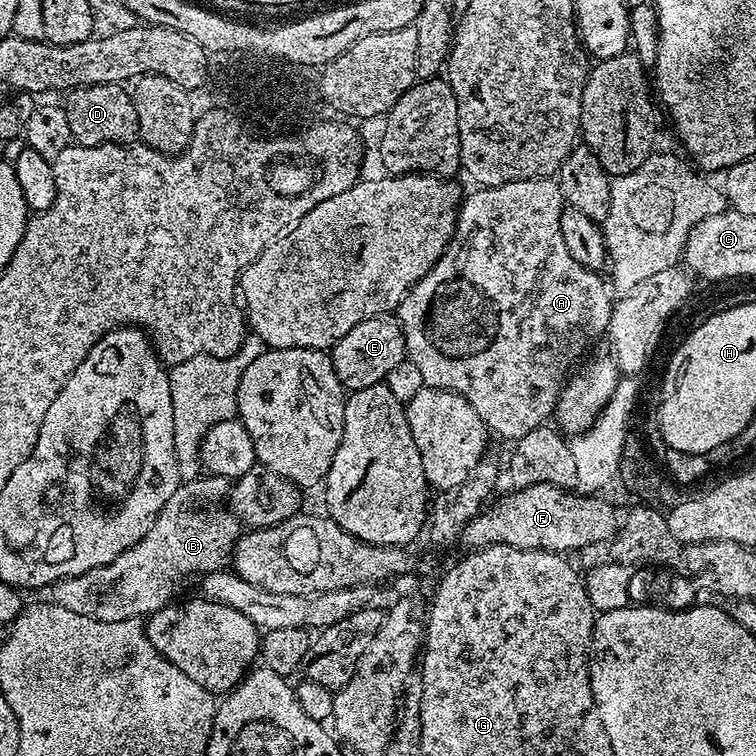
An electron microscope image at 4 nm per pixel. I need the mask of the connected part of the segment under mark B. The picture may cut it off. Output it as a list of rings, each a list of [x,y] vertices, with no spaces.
[[[207,479],[204,480],[192,480],[189,482],[189,484],[184,484],[184,482],[177,483],[176,489],[172,494],[170,494],[168,500],[165,501],[165,503],[161,506],[160,512],[157,513],[155,520],[153,520],[152,523],[148,525],[148,529],[146,529],[140,540],[131,544],[129,548],[115,556],[113,560],[108,564],[103,564],[97,568],[92,568],[88,572],[83,572],[80,576],[67,576],[67,578],[64,580],[56,580],[52,584],[47,584],[47,586],[44,588],[39,589],[39,599],[46,604],[66,606],[66,610],[74,610],[74,614],[82,614],[86,618],[94,618],[95,620],[101,620],[102,622],[122,622],[123,620],[135,621],[137,619],[136,616],[147,618],[151,616],[153,612],[156,612],[164,605],[167,605],[169,601],[173,599],[172,591],[174,591],[175,588],[183,582],[184,576],[194,575],[193,577],[195,577],[197,574],[217,571],[217,569],[223,565],[220,564],[223,562],[223,560],[225,563],[226,555],[230,550],[230,540],[228,544],[228,516],[230,520],[230,512],[229,509],[225,507],[225,505],[225,509],[222,505],[220,505],[219,490],[216,489],[214,485],[207,484],[207,482],[212,482],[209,482]]]

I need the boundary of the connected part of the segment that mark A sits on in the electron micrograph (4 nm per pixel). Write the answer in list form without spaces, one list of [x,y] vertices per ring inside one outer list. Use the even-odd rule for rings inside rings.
[[[552,178],[506,182],[493,188],[476,188],[469,196],[467,193],[458,205],[456,226],[444,253],[421,280],[400,297],[400,303],[394,312],[404,336],[407,359],[418,370],[425,385],[429,388],[441,388],[446,392],[456,392],[466,398],[466,402],[474,406],[478,418],[482,418],[485,429],[489,433],[497,432],[498,435],[505,436],[505,441],[508,442],[522,438],[522,434],[530,434],[530,430],[541,427],[547,421],[544,419],[553,415],[556,397],[559,396],[566,377],[573,371],[572,363],[587,350],[588,343],[596,332],[596,304],[592,301],[592,292],[588,289],[587,282],[584,281],[586,270],[574,262],[574,258],[570,258],[560,237],[561,211],[560,190]]]

